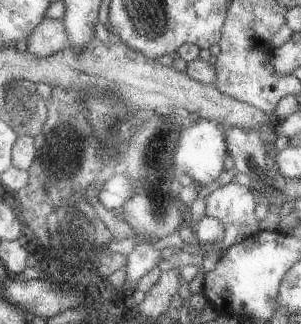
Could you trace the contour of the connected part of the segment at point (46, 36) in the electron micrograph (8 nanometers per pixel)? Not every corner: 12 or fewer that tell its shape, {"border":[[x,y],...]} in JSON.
{"border":[[42,18],[26,39],[26,51],[48,57],[63,49],[64,28]]}

